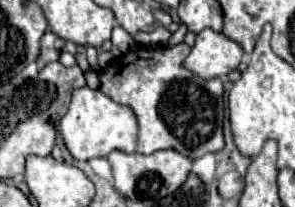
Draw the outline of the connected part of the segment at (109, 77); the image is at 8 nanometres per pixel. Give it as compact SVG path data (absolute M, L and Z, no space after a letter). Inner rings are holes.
M183 42L177 46L145 48L137 46L127 56L117 58L99 74L101 92L115 102L127 104L139 120L139 154L157 150L177 150L191 160L207 152L217 152L223 142L223 82L201 80L183 68L183 60L191 48Z

